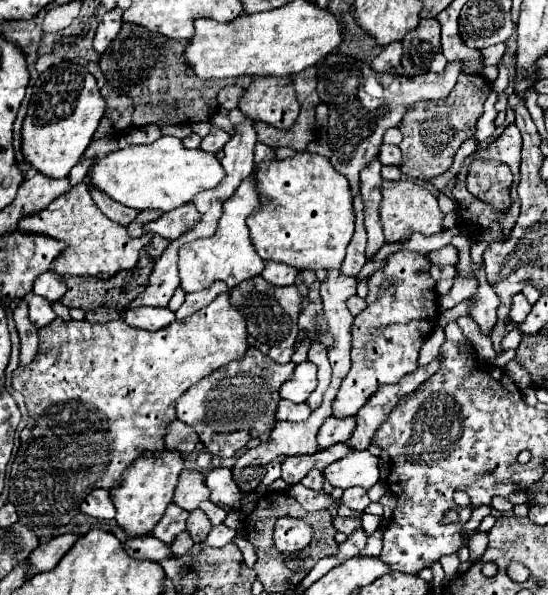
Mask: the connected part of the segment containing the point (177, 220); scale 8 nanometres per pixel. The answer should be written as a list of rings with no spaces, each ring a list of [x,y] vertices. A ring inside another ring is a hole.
[[[180,206],[170,214],[164,214],[160,220],[146,224],[146,232],[158,234],[166,240],[178,240],[184,232],[192,230],[198,224],[198,210],[190,206]]]

